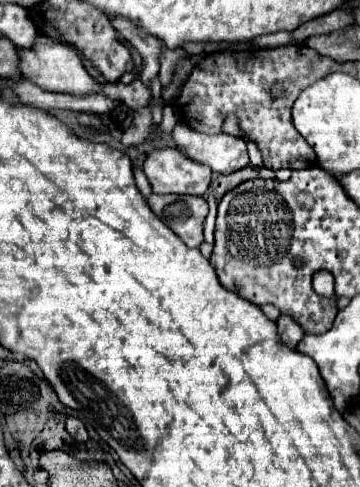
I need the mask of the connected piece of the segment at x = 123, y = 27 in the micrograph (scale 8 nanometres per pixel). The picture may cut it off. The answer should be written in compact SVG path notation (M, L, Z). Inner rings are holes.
M112 21L112 25L142 55L144 67L142 67L142 73L140 73L140 81L146 85L146 89L150 89L152 79L158 77L164 41L160 41L158 37L144 35L144 31L136 29L136 25L132 25L130 21Z

